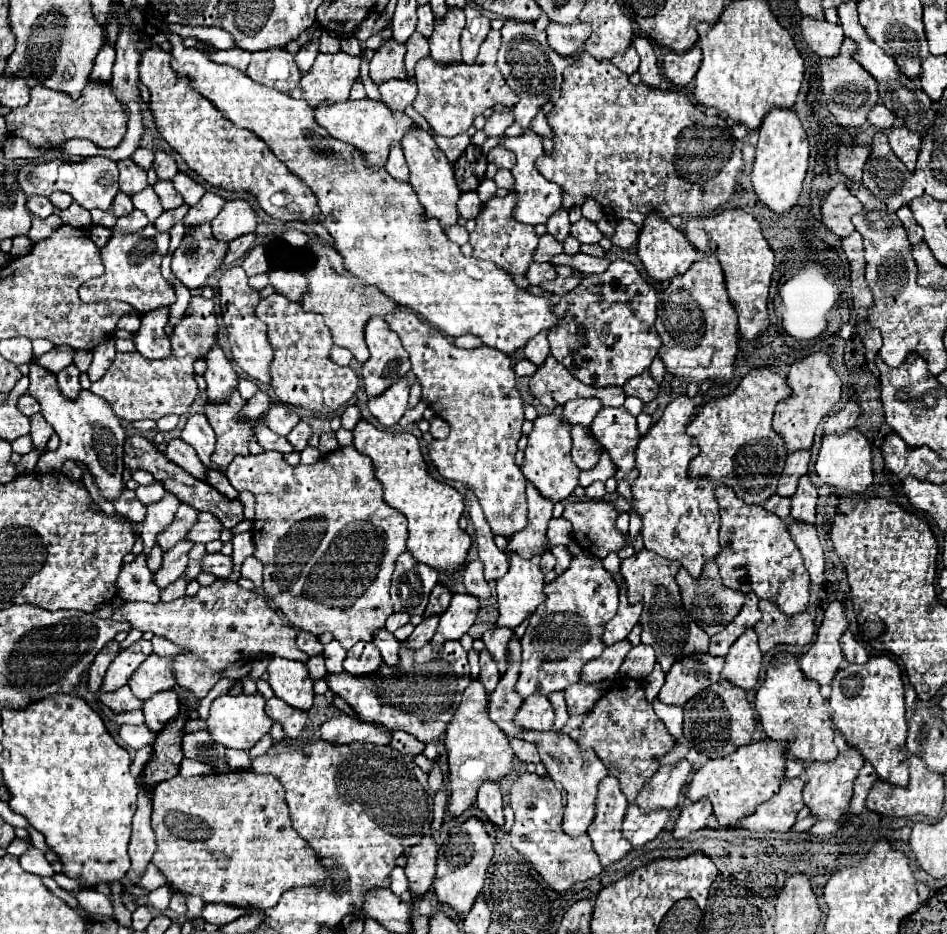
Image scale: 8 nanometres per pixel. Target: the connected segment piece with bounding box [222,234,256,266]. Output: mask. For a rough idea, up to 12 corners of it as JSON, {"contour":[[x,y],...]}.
{"contour":[[240,236],[228,244],[224,266],[240,260],[256,236]]}

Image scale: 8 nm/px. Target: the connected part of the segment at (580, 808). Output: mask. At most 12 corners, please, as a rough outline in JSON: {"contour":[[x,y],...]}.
{"contour":[[524,730],[566,792],[562,830],[582,836],[608,774],[570,736]]}

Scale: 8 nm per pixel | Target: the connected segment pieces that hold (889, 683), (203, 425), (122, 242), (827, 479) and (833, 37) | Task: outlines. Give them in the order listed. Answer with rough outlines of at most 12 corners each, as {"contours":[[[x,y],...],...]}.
{"contours":[[[850,664],[832,722],[882,782],[908,784],[900,666]],[[190,416],[182,440],[206,468],[216,440],[206,416]],[[112,234],[104,274],[82,302],[122,300],[138,314],[176,302],[160,274],[170,234]],[[856,428],[822,438],[816,474],[862,494],[872,484],[872,448]],[[800,20],[814,54],[838,56],[844,40],[840,24]]]}

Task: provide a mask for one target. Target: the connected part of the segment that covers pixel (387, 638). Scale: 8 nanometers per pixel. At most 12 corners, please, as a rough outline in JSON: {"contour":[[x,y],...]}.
{"contour":[[384,628],[374,638],[386,664],[400,664],[400,642]]}

